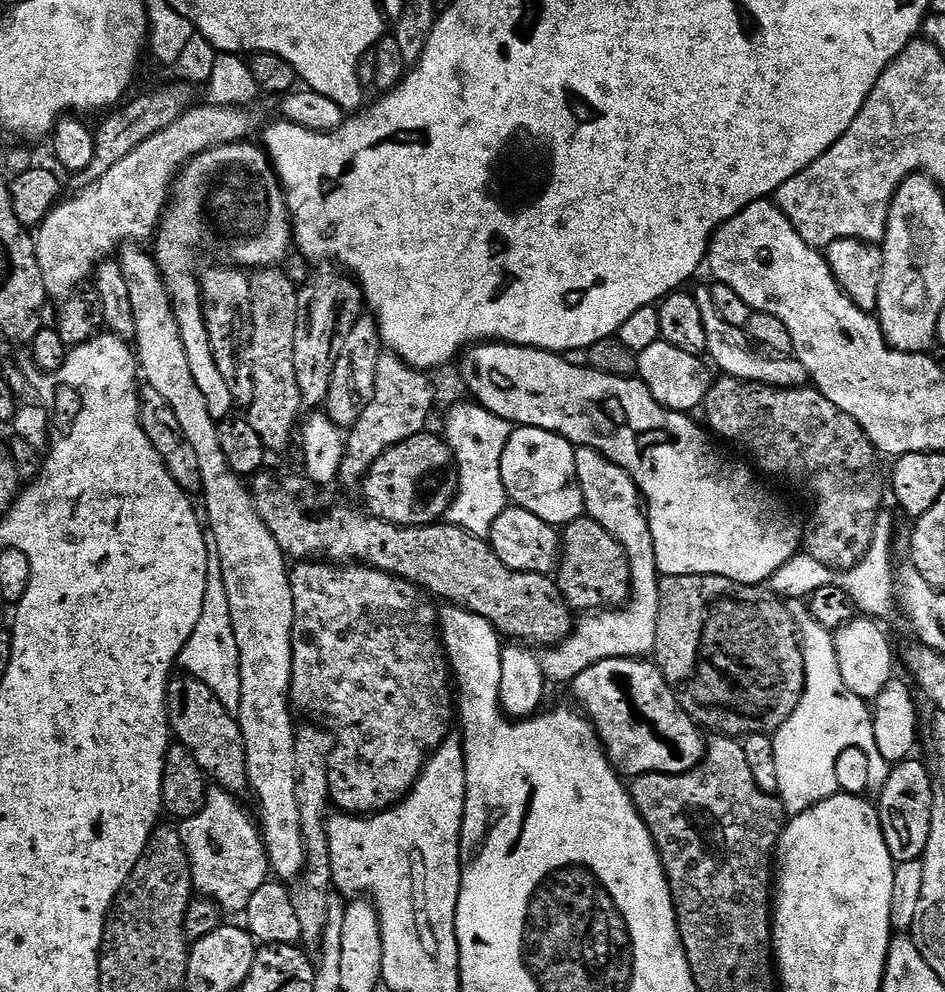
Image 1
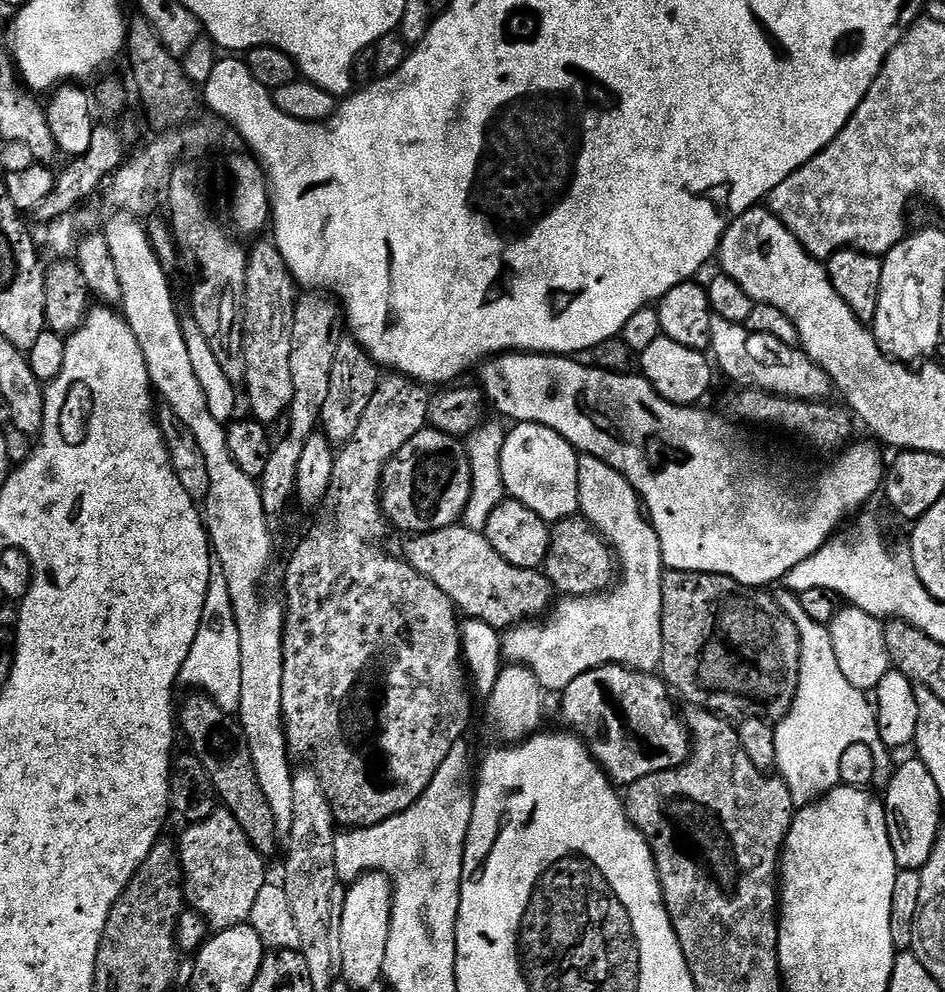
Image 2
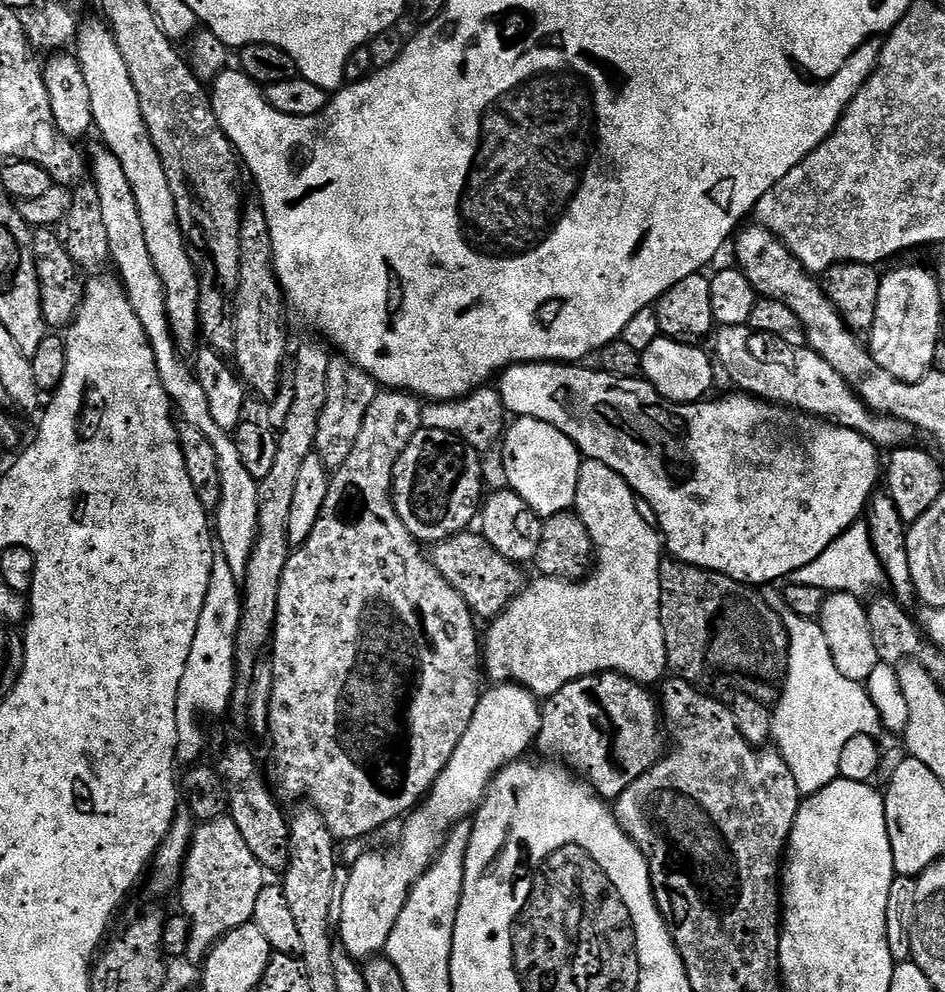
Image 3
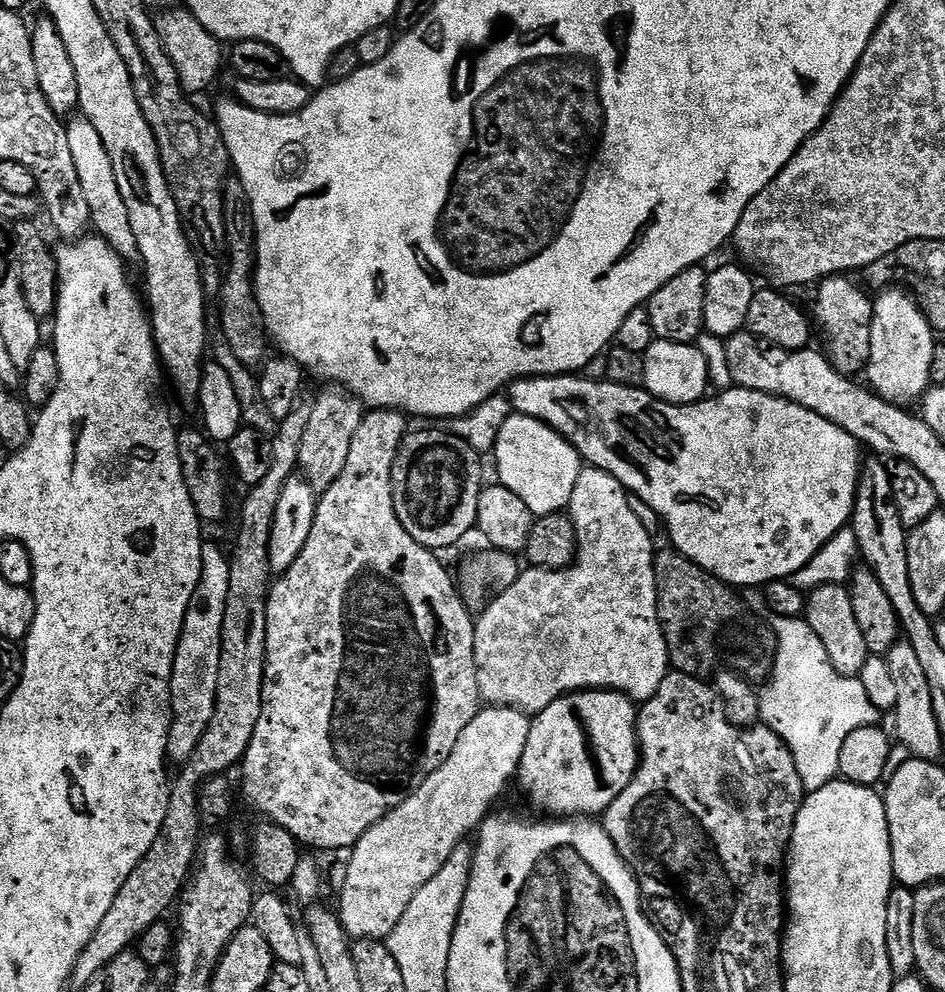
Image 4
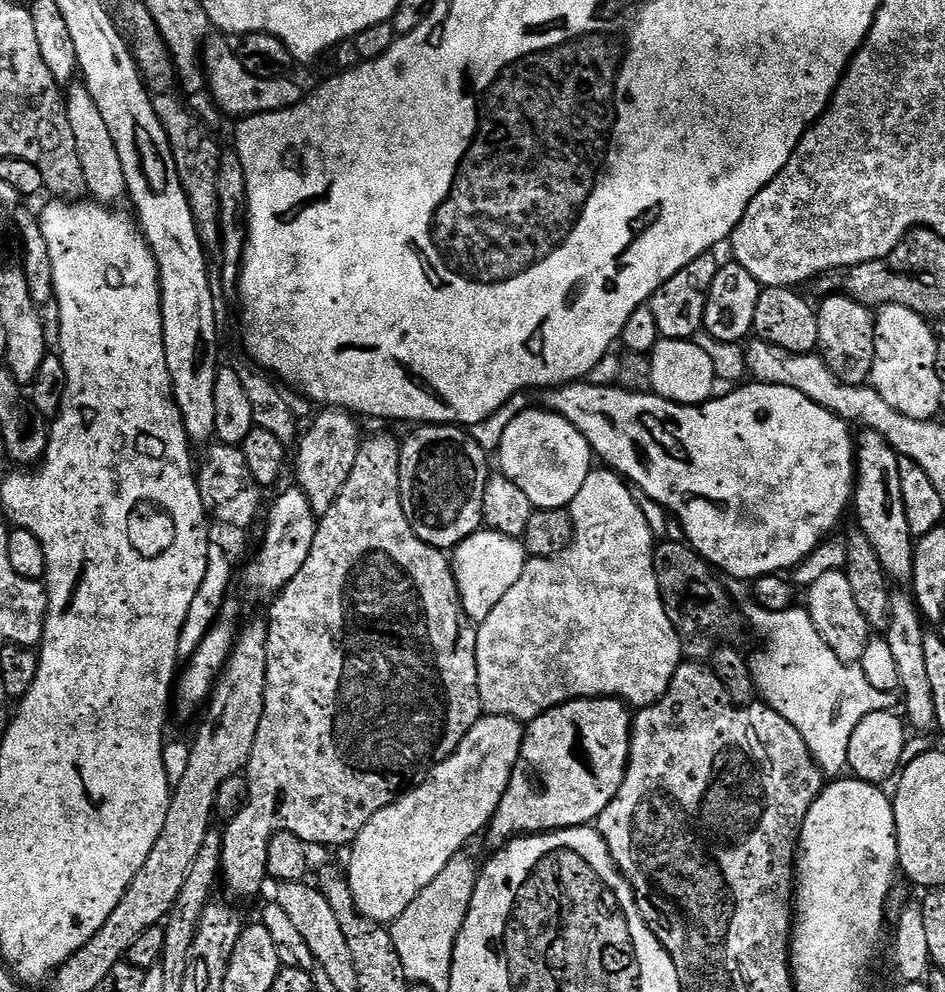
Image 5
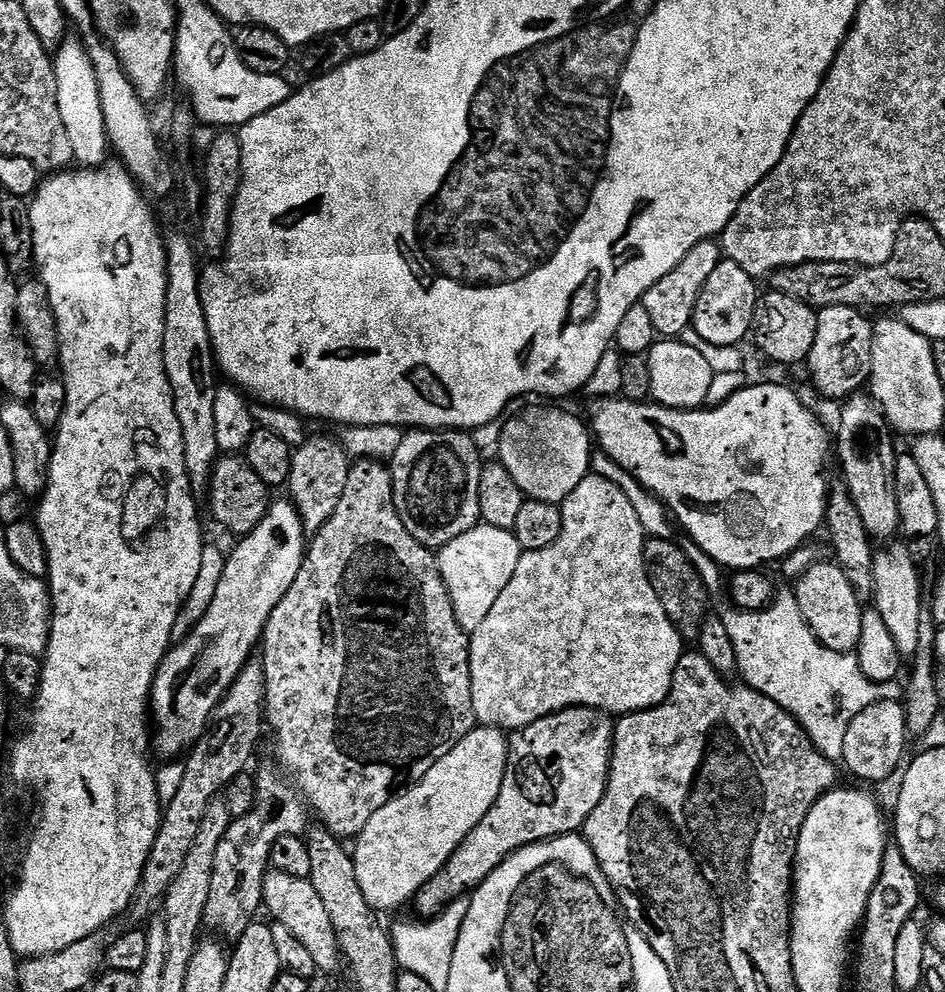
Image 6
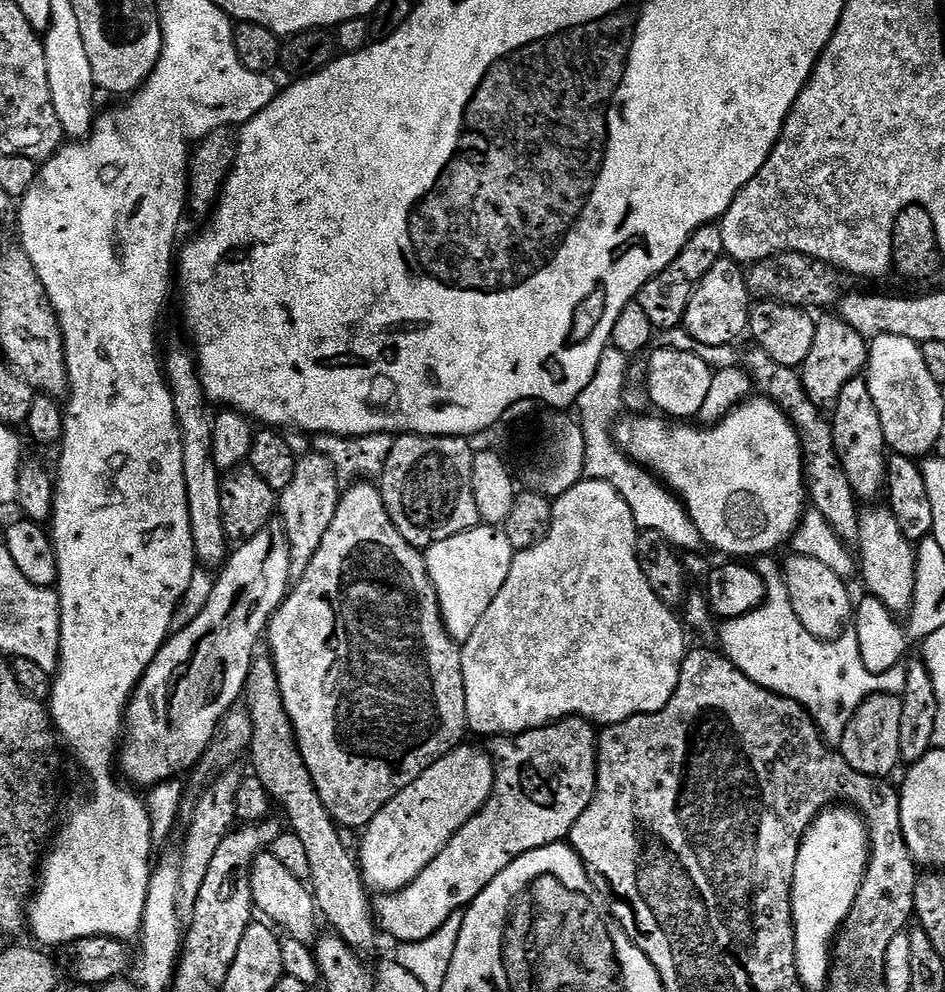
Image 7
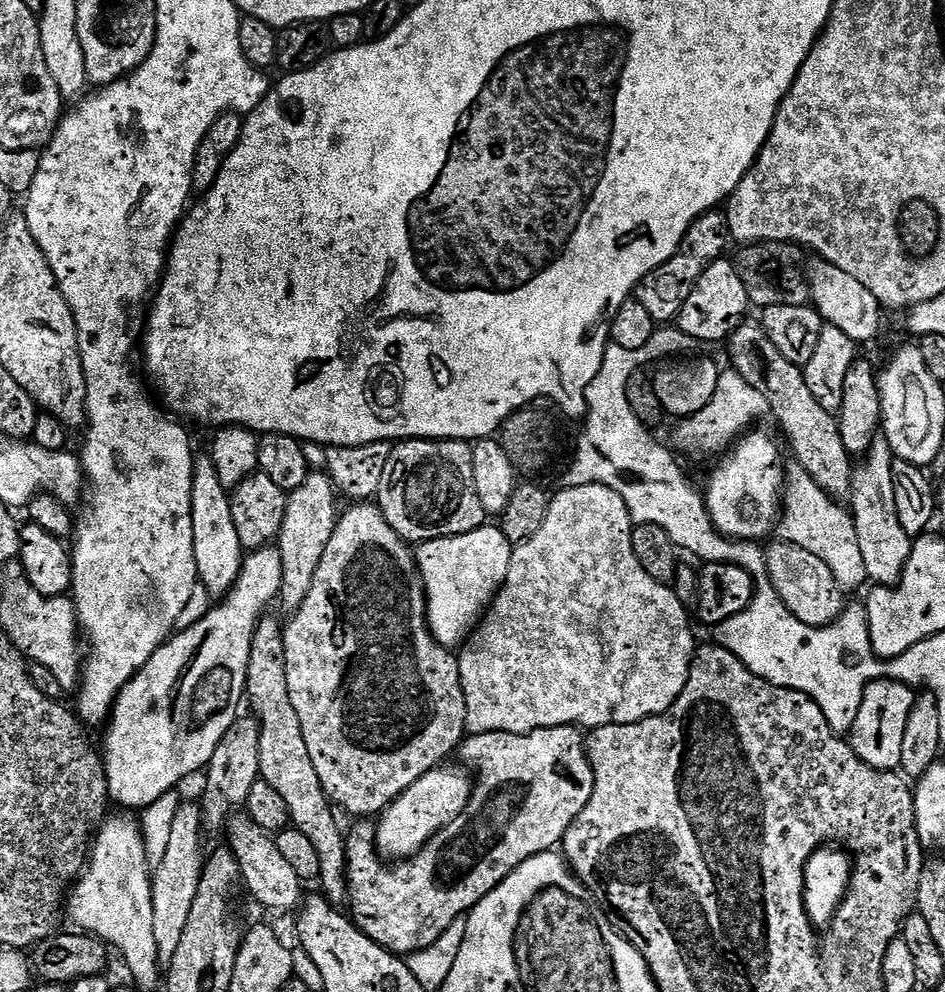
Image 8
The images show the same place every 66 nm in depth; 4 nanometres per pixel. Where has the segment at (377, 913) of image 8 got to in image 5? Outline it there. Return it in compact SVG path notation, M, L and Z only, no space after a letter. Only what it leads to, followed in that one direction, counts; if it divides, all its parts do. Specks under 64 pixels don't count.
M590 696L587 700L571 700L565 704L554 706L549 712L543 712L537 720L531 721L524 728L524 740L521 742L520 756L512 768L512 777L509 778L504 797L501 798L500 805L486 829L486 837L488 836L489 842L496 844L492 846L503 846L509 840L514 840L518 836L559 832L561 828L583 828L595 822L602 814L602 810L606 810L606 806L610 804L614 794L618 792L618 786L624 781L624 771L628 768L628 750L630 748L630 738L632 737L633 719L634 716L629 705L623 701L608 696Z

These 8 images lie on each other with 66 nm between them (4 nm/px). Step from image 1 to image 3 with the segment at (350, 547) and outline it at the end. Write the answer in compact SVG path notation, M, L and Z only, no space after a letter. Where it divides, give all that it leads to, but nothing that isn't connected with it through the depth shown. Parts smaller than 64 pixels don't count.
M462 531L439 541L433 548L436 548L430 552L433 566L442 574L442 578L446 578L446 582L450 582L450 586L454 586L454 590L458 590L473 617L481 621L495 620L526 587L526 579L520 573L523 571L502 558L502 554L498 554L498 550L494 550L494 546L490 546L490 542L486 542L486 538L475 531Z

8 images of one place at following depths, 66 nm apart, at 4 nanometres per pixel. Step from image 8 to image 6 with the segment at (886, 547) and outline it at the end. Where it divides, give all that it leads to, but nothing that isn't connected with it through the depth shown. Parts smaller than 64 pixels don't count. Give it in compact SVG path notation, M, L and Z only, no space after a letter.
M896 544L885 552L877 551L874 562L874 592L873 603L886 624L886 628L894 638L896 649L901 657L912 658L917 653L920 644L920 632L922 630L922 592L920 590L920 572L912 561L912 556Z

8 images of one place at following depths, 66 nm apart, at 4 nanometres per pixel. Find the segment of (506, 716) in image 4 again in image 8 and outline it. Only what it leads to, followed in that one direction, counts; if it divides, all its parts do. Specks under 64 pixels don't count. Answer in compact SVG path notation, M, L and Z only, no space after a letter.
M441 766L423 775L381 813L382 820L379 819L376 829L376 847L381 857L401 860L415 856L430 837L440 832L468 805L474 787L471 775L448 767Z

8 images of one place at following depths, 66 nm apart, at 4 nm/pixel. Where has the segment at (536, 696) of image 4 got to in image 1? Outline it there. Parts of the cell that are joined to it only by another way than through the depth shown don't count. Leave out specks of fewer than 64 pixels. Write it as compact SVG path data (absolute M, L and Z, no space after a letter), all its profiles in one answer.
M576 448L576 473L584 499L584 511L592 516L607 532L616 539L626 550L630 562L630 578L632 579L632 595L628 597L628 603L611 610L601 610L585 615L584 620L575 625L574 630L565 640L560 641L558 646L547 649L545 655L539 657L544 678L553 685L571 685L582 670L594 666L603 660L610 658L648 658L656 651L656 639L658 638L658 606L660 605L660 571L656 568L654 558L654 538L650 534L650 526L645 509L642 507L642 497L636 491L636 484L614 462L610 462L598 450L593 448Z

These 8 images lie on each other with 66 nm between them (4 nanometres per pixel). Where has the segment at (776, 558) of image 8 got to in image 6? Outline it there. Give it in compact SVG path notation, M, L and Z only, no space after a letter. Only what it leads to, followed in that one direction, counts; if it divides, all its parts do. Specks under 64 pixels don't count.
M822 560L812 565L797 579L794 591L804 620L811 626L812 632L819 638L821 644L835 652L846 653L851 653L859 647L864 608L838 564L834 562L828 564Z

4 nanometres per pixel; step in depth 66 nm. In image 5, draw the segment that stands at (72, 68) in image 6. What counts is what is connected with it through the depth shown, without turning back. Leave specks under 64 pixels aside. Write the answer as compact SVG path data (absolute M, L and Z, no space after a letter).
M76 82L72 86L73 88L69 92L67 89L66 92L66 109L78 162L82 162L84 187L89 193L93 192L96 195L93 197L105 206L111 205L113 203L111 200L123 201L128 187L122 174L122 162L118 158L118 150L114 150L114 142L110 138L110 130L106 130L106 122L102 122L102 116L94 106L94 98L90 98L83 83Z

